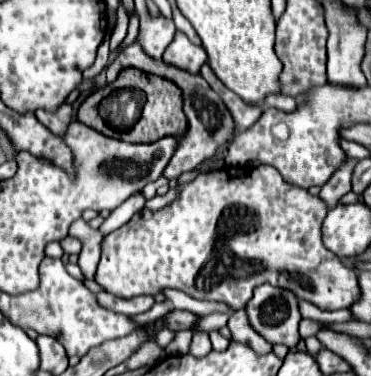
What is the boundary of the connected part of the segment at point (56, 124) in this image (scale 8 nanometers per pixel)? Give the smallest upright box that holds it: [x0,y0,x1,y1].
[35,104,73,136]

